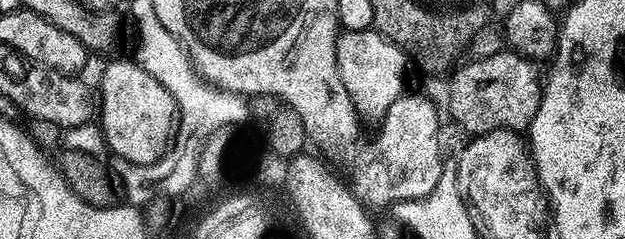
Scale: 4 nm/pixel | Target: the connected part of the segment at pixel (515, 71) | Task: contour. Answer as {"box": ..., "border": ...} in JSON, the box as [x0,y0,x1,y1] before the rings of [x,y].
{"box":[451,50,542,136],"border":[[[511,50],[473,59],[472,63],[451,75],[451,119],[472,136],[498,128],[527,129],[540,109],[542,76],[536,73],[536,68],[537,65],[527,56]]]}

